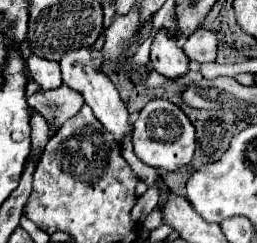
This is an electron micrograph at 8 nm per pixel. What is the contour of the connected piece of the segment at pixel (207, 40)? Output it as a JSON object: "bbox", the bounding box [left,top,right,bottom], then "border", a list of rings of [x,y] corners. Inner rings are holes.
{"bbox":[183,26,217,62],"border":[[[201,26],[187,38],[183,50],[189,60],[213,62],[215,54],[217,54],[217,36],[211,30]]]}

